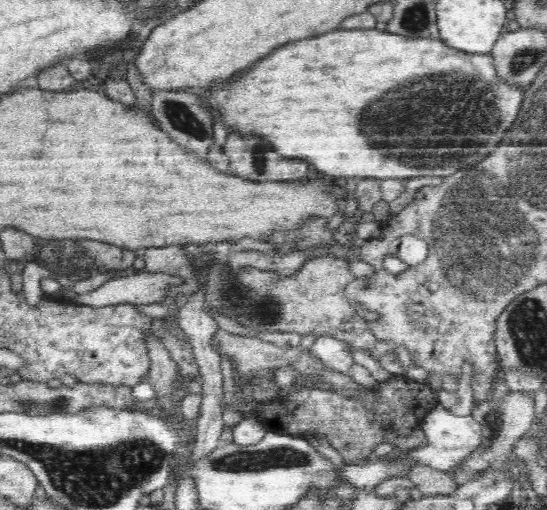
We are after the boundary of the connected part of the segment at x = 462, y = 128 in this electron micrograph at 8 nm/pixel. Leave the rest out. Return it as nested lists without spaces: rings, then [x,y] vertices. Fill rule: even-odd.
[[[336,29],[320,38],[306,38],[306,40],[296,40],[290,44],[280,46],[278,50],[270,52],[266,58],[260,62],[252,64],[252,68],[246,74],[236,76],[232,82],[216,82],[210,86],[210,92],[202,98],[202,104],[212,112],[212,116],[222,116],[220,120],[238,134],[244,136],[260,136],[272,148],[286,156],[286,158],[298,158],[310,162],[316,170],[330,174],[330,176],[355,176],[359,178],[371,179],[409,179],[418,176],[440,176],[445,177],[454,171],[459,171],[462,166],[470,166],[484,160],[501,143],[502,136],[510,128],[515,117],[518,116],[519,105],[523,101],[523,93],[526,88],[519,90],[517,87],[507,86],[506,83],[499,82],[499,76],[492,66],[490,54],[470,55],[466,52],[455,51],[448,45],[444,45],[442,40],[432,40],[431,38],[404,38],[398,34],[390,34],[386,30],[344,30]]]

